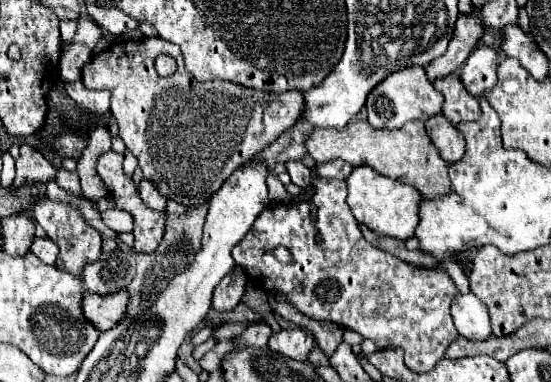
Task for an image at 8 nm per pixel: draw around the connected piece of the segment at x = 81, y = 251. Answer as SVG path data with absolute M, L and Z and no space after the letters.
M42 198L34 206L34 218L48 232L48 238L52 238L60 248L60 254L58 254L58 260L56 260L58 270L64 270L64 272L70 272L74 276L80 276L86 264L92 264L92 262L96 262L100 258L100 254L102 254L102 250L100 250L100 242L102 242L100 234L92 226L88 226L82 220L82 216L78 214L78 210L74 210L72 206L52 202L50 198Z

